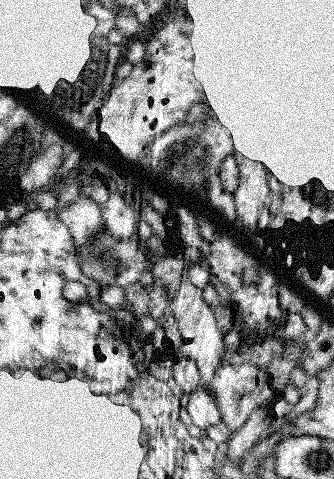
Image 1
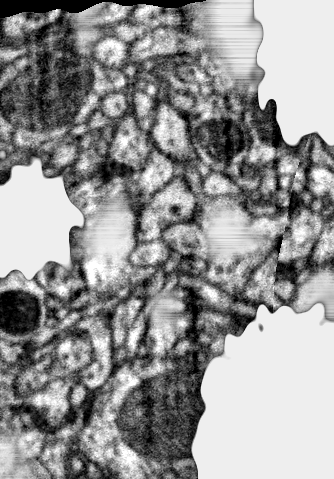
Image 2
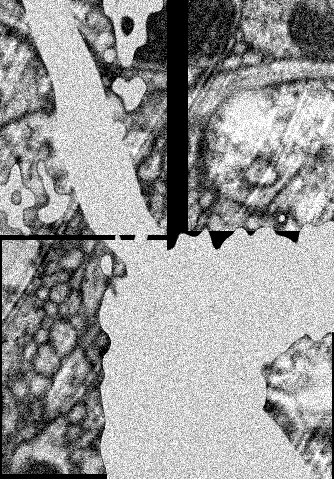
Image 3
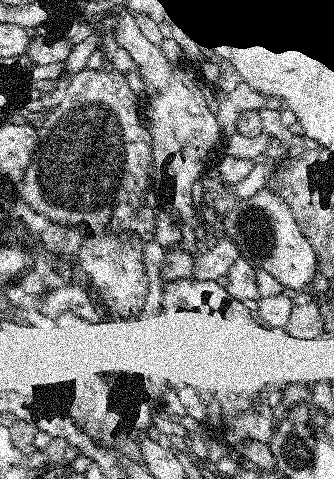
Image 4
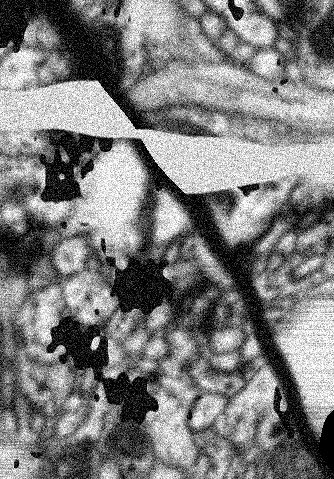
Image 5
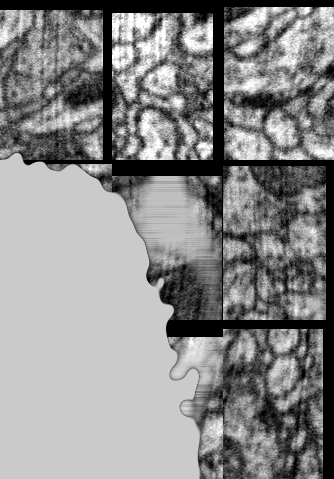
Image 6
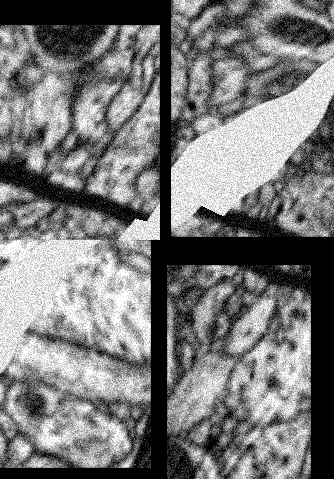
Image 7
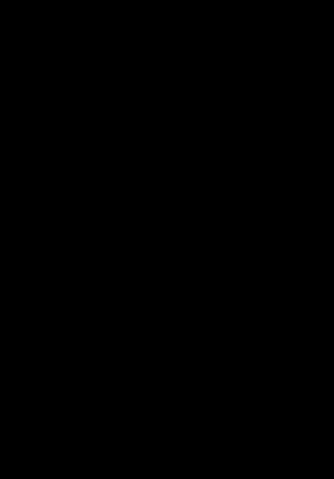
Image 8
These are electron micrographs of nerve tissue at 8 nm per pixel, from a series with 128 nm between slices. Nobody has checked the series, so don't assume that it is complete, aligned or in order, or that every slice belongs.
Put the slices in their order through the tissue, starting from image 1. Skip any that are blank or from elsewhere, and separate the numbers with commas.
1, 3, 7, 5, 2, 6, 4

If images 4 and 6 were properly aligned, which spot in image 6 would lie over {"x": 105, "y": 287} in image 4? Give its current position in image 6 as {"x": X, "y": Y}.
{"x": 220, "y": 386}

